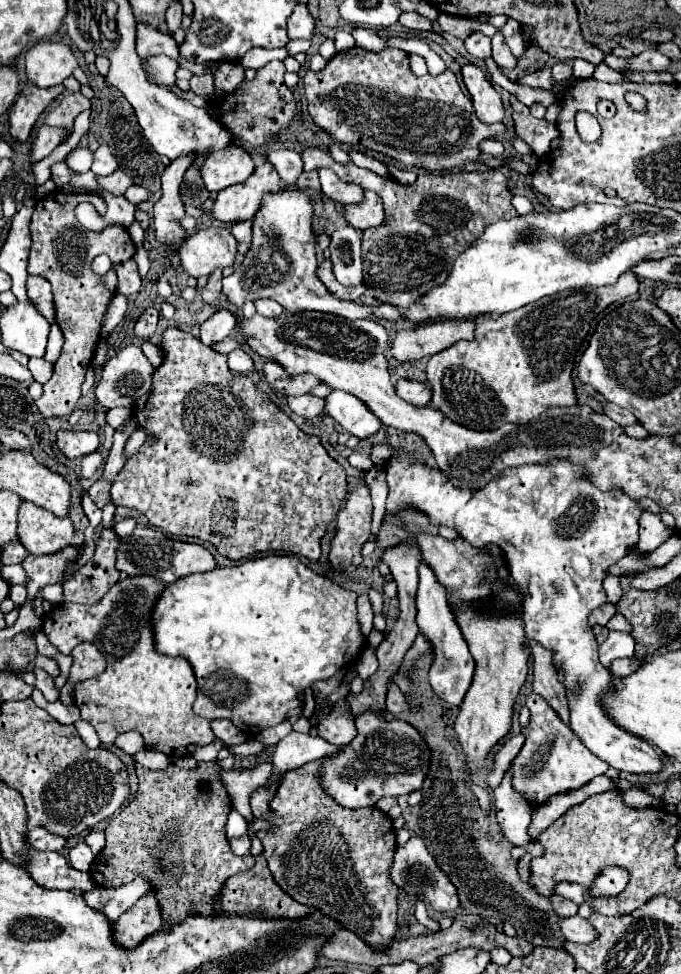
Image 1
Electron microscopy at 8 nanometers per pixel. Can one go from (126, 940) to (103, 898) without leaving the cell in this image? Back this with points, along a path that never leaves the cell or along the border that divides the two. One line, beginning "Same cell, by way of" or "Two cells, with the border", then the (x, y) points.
Two cells, with the border (114, 923), (129, 908), (135, 906), (141, 896), (148, 894), (154, 889)

